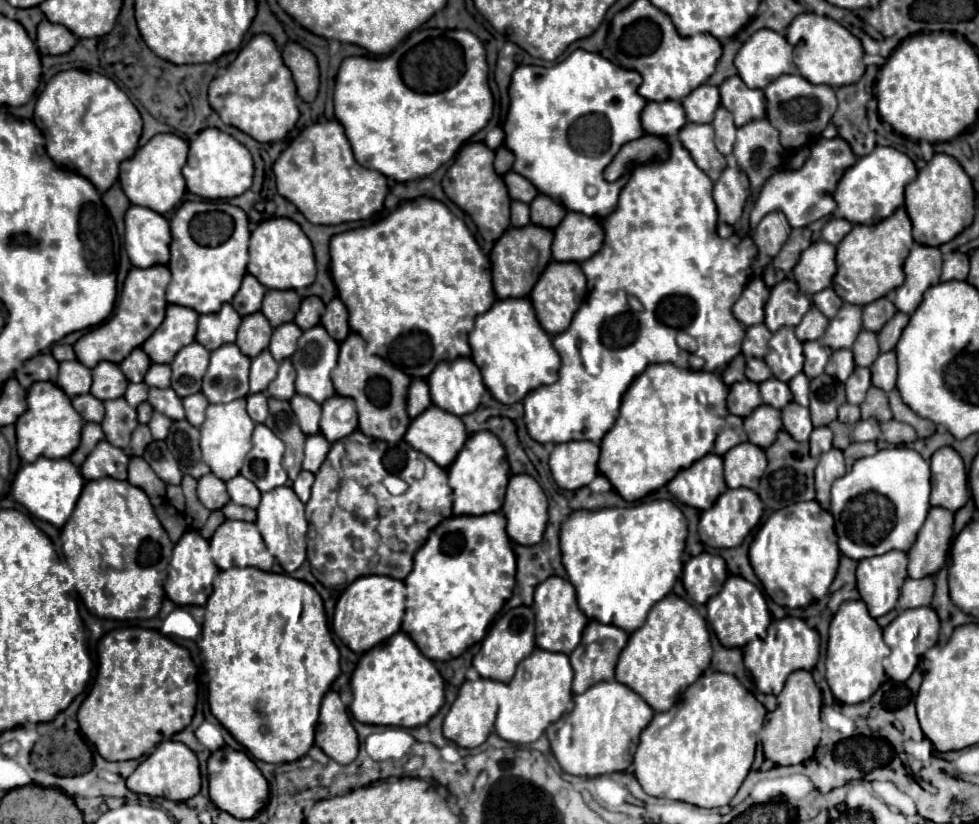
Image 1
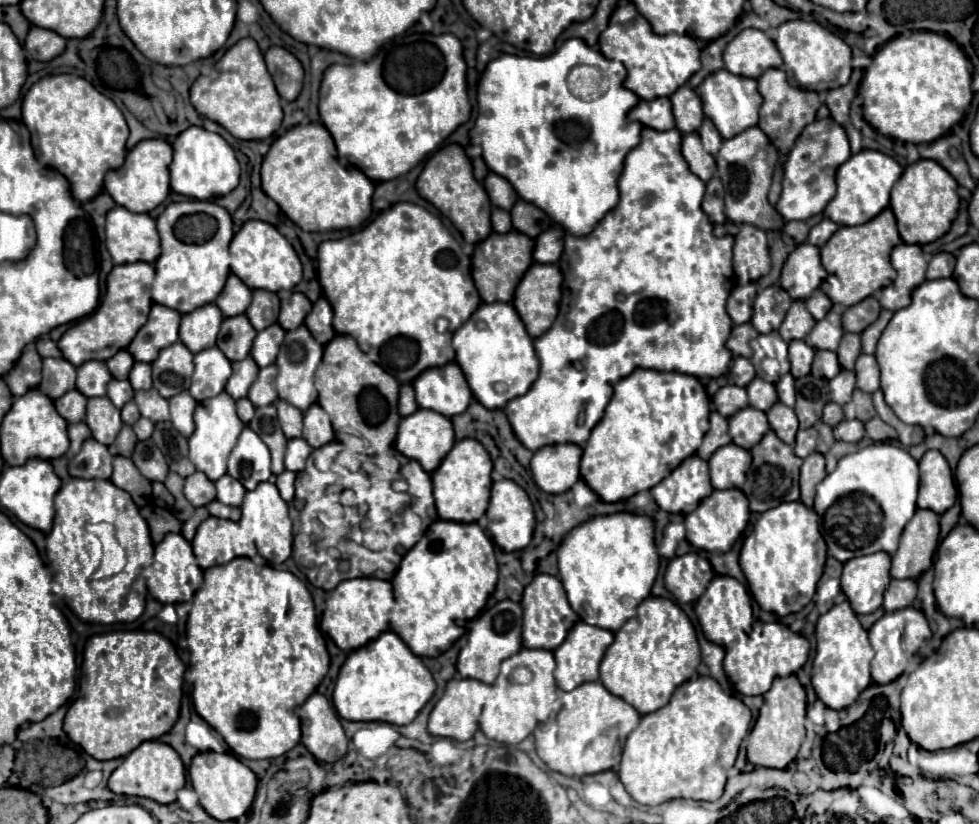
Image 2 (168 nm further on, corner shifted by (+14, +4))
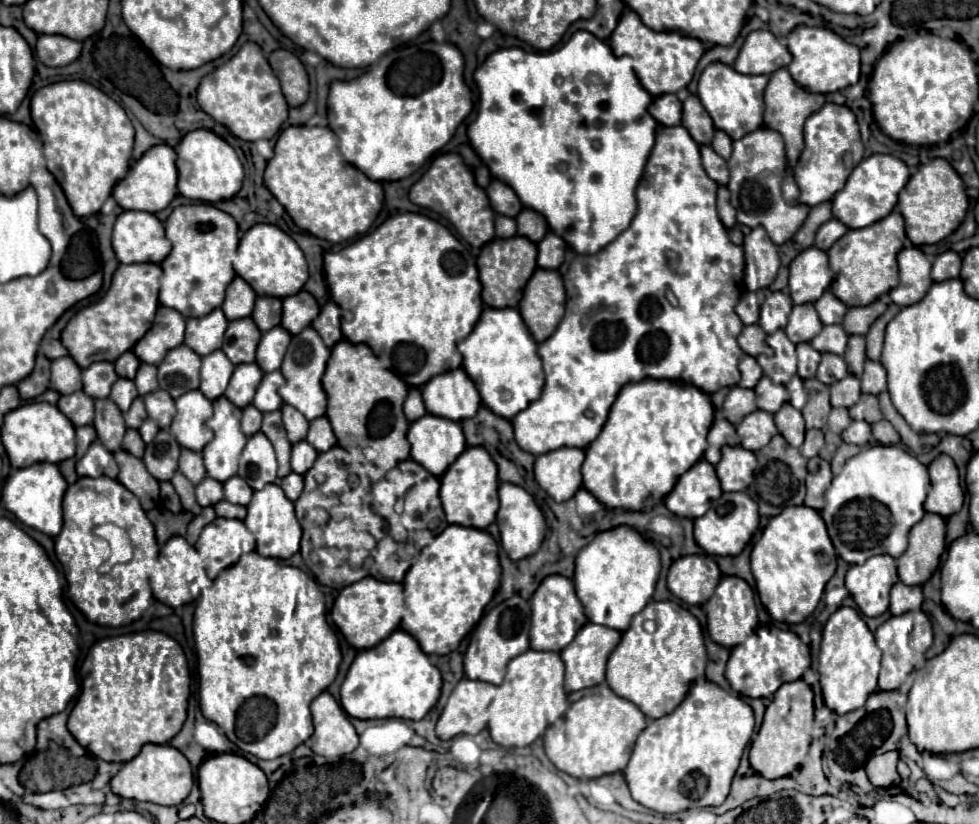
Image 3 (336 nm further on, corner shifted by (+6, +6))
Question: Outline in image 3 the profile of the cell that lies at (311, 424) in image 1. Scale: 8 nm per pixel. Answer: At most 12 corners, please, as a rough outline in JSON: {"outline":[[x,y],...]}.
{"outline":[[282,405],[290,443],[306,439],[308,419],[292,405]]}

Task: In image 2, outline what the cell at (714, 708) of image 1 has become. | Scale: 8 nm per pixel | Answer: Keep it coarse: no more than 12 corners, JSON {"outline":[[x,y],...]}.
{"outline":[[694,675],[626,739],[642,805],[716,801],[750,709]]}

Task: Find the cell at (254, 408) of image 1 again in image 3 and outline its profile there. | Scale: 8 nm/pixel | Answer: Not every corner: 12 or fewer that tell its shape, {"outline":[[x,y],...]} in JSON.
{"outline":[[254,405],[244,407],[242,431],[246,437],[260,431],[262,413]]}

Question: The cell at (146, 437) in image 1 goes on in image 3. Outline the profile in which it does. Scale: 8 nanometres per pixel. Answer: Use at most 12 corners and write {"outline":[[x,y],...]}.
{"outline":[[136,429],[126,431],[122,449],[142,457],[144,441]]}

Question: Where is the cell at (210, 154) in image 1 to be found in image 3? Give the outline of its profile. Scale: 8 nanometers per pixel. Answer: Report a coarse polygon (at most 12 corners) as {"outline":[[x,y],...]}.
{"outline":[[196,129],[176,147],[178,191],[194,201],[234,197],[236,151]]}

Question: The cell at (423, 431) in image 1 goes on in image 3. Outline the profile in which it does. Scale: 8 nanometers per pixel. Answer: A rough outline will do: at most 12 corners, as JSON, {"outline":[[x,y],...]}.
{"outline":[[410,423],[412,459],[438,477],[466,449],[460,423]]}

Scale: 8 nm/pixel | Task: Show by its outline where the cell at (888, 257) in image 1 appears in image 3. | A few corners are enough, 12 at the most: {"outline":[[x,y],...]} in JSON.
{"outline":[[900,211],[828,249],[830,291],[848,307],[898,285],[914,245]]}

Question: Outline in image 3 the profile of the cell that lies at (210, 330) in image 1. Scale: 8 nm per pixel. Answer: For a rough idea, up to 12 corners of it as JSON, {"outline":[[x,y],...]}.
{"outline":[[222,309],[188,319],[184,345],[198,355],[222,347]]}

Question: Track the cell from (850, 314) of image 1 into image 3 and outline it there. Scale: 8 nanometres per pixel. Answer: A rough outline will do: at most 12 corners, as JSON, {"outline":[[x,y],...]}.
{"outline":[[824,325],[810,343],[820,353],[844,355],[848,333]]}

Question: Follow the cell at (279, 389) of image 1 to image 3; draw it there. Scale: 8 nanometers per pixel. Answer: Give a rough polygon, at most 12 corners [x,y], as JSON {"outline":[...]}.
{"outline":[[280,371],[266,373],[256,389],[254,407],[268,413],[282,407]]}

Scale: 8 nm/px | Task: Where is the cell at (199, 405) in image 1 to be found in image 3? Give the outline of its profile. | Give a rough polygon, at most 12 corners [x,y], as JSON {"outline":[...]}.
{"outline":[[200,391],[176,399],[170,433],[200,451],[212,439],[212,401]]}

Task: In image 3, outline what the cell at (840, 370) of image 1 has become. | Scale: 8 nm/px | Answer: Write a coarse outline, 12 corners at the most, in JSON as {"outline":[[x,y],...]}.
{"outline":[[822,353],[818,377],[822,383],[848,375],[848,367],[840,355]]}

